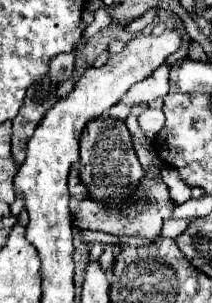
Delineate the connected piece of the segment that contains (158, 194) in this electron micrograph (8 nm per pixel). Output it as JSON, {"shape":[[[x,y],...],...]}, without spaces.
{"shape":[[[146,175],[138,189],[134,191],[134,201],[130,205],[122,205],[118,209],[114,207],[102,207],[102,203],[96,203],[94,199],[84,199],[76,209],[72,209],[72,223],[78,229],[92,229],[102,231],[110,235],[130,235],[130,237],[144,237],[144,239],[156,239],[162,227],[162,221],[170,219],[174,211],[174,205],[168,195],[168,187],[162,179],[152,179]]]}

